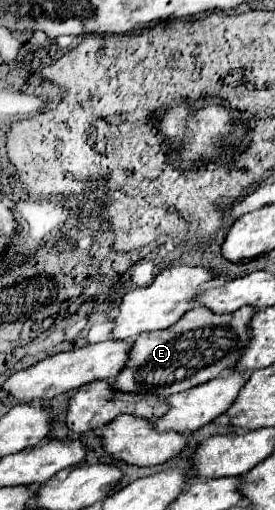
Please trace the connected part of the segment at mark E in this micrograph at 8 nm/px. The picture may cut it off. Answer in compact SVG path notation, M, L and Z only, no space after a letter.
M194 306L174 326L140 334L132 346L130 362L114 380L114 388L172 396L226 374L226 368L234 368L242 350L250 344L250 318L254 312L254 306L242 306L232 314L214 314L206 306Z

